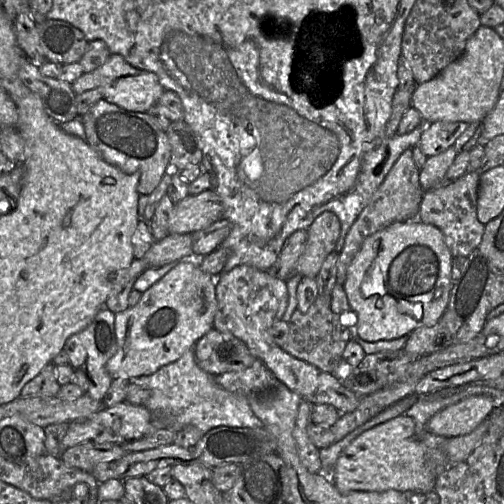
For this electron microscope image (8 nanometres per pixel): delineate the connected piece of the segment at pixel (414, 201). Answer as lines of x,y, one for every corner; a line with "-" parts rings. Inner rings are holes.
406,149
396,160
382,184
375,191
369,203
363,208
348,231
343,248
337,260
337,283
343,285
348,267
359,251
364,240
393,223
417,219
419,206
425,191
419,183
420,170
414,163
412,149

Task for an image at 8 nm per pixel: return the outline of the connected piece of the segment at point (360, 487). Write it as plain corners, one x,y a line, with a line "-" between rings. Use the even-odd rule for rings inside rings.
405,414
358,435
341,452
333,471
333,483
342,494
350,491
383,492
389,489
427,494
434,490
436,478
431,471
425,445
415,434
415,420

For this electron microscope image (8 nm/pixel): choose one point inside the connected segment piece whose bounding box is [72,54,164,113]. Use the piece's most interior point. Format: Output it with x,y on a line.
136,90

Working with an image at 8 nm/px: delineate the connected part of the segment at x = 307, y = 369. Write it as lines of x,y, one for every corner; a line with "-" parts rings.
239,265
216,278
217,311
213,328
229,333
242,340
249,351
274,374
278,382
312,404
330,404
340,413
353,412
361,397
344,386
340,375
328,373
285,352
273,341
271,326
282,319
287,308
288,290
286,280
271,276
267,271
249,265

